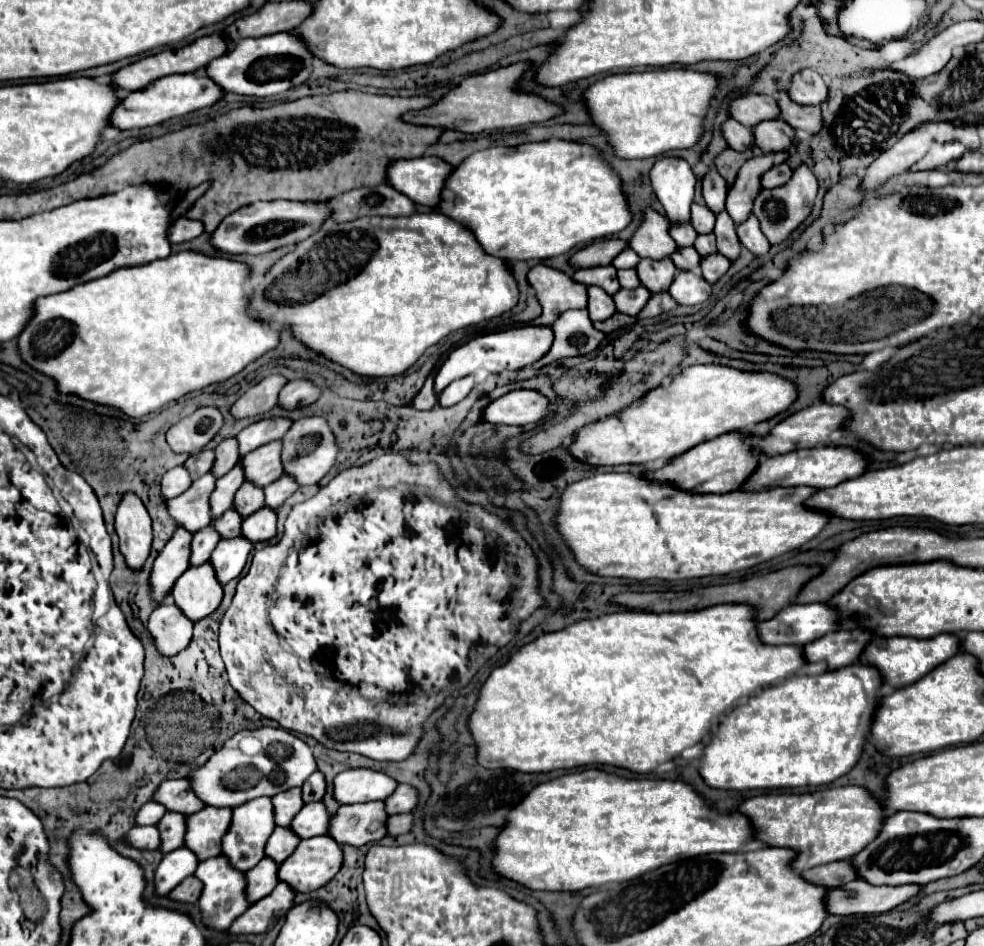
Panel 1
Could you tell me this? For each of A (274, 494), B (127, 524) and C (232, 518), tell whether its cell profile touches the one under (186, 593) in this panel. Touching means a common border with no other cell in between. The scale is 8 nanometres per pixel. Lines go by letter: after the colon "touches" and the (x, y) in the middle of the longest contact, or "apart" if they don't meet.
A: apart
B: apart
C: apart

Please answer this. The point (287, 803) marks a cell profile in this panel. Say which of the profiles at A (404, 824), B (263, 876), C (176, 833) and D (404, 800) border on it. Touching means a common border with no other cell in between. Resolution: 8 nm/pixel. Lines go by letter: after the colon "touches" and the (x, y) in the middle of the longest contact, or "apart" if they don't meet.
A: apart
B: apart
C: apart
D: apart

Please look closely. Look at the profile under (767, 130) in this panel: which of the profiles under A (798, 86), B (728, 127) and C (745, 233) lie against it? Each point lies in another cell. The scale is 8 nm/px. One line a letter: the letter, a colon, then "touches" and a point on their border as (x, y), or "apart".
A: apart
B: touches (753, 136)
C: apart

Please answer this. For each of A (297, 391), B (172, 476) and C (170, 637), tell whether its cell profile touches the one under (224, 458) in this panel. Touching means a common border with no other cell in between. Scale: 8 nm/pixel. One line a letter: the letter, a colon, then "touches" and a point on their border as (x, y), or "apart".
A: apart
B: apart
C: apart

